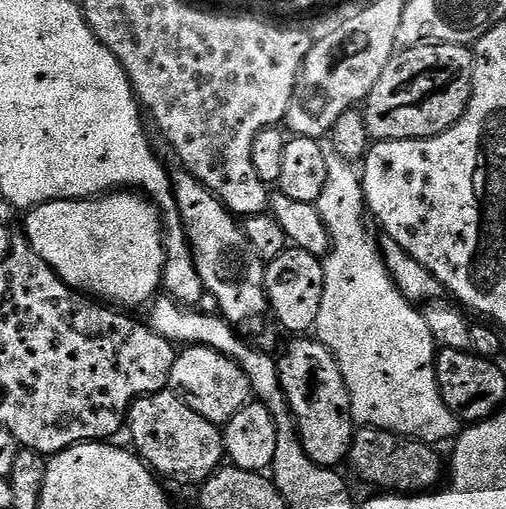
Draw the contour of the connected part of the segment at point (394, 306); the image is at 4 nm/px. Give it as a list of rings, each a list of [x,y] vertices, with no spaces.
[[[331,142],[322,143],[322,154],[326,154],[326,186],[322,186],[322,194],[315,205],[328,227],[331,248],[323,257],[324,289],[314,329],[315,339],[331,350],[338,362],[338,370],[342,370],[352,418],[357,425],[381,428],[433,446],[441,446],[447,440],[448,443],[455,441],[462,431],[462,421],[446,406],[436,381],[437,342],[430,334],[430,326],[426,326],[423,311],[407,300],[392,281],[377,237],[368,233],[361,173],[353,161],[344,160],[338,154]]]

